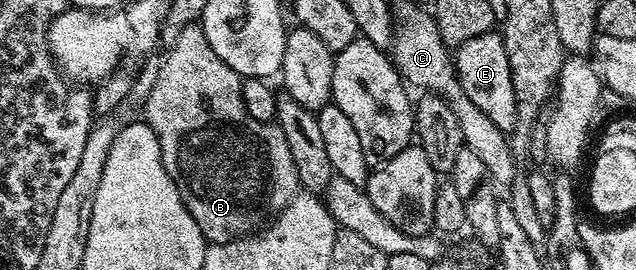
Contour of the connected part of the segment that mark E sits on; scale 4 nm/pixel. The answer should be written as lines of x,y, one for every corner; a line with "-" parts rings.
489,32
482,36
473,36
466,40
466,44
455,47
454,65
456,78
462,84
462,92
466,92
472,103
500,130
513,131
516,122
516,100
503,33

